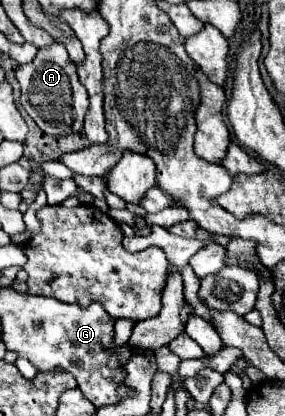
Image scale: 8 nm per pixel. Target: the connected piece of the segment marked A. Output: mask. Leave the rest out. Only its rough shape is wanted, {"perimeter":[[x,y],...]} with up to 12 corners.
{"perimeter":[[63,44],[19,66],[21,104],[53,136],[83,130],[87,90]]}

